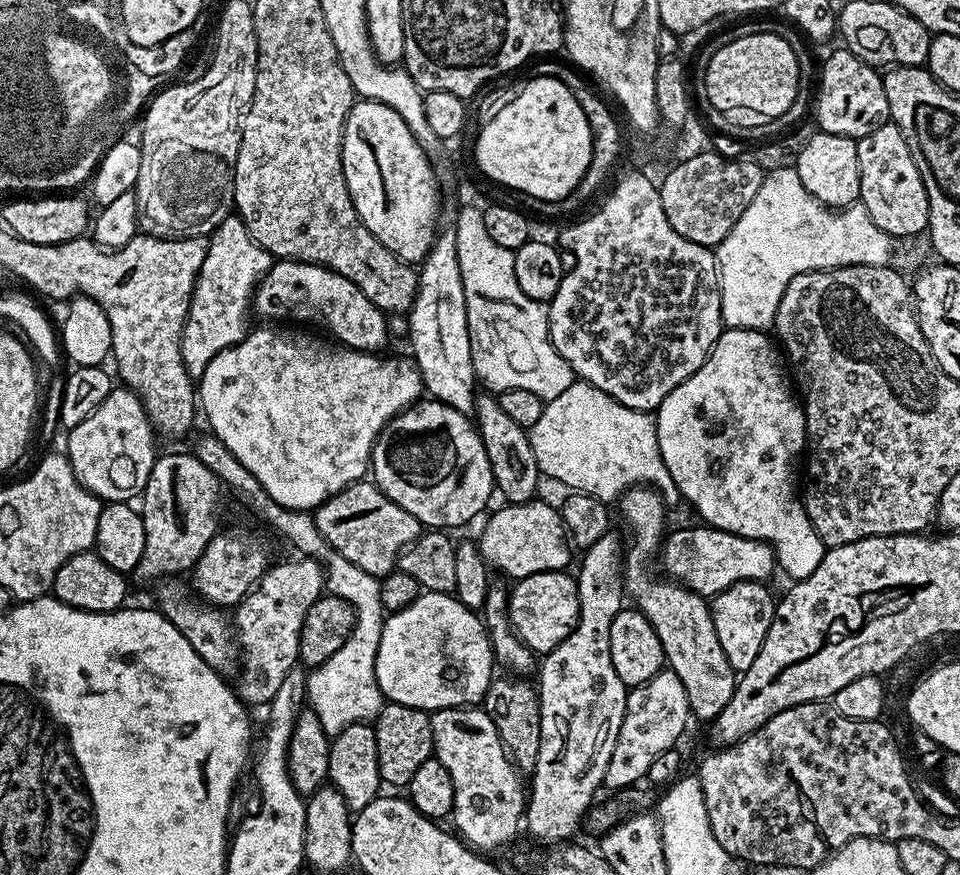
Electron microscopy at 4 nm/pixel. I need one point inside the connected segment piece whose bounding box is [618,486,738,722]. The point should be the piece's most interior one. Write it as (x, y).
(682, 619)

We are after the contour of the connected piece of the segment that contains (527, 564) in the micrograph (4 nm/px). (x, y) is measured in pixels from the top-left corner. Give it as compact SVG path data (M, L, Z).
M541 498L527 500L525 504L505 503L484 524L480 532L478 547L484 560L493 569L496 568L513 581L526 578L539 572L559 572L567 569L568 559L574 553L573 545L568 539L568 531L559 511L552 508Z

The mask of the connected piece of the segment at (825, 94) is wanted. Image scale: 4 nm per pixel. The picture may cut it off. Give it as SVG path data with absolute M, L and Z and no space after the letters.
M840 46L824 62L820 74L818 98L814 100L817 127L826 133L860 139L878 126L889 123L889 103L881 73Z

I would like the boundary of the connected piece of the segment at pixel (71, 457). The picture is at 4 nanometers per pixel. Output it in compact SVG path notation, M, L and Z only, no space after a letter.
M113 387L102 406L78 422L78 426L67 429L66 436L66 455L74 470L74 478L78 478L87 492L102 502L114 504L135 501L135 496L137 499L143 493L158 455L157 437L143 402L128 388Z

